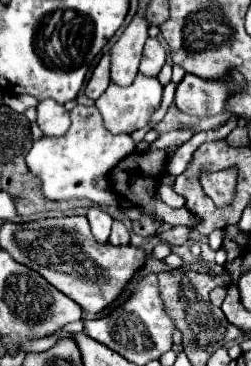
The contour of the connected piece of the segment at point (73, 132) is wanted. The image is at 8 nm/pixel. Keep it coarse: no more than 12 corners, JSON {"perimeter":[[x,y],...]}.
{"perimeter":[[75,105],[61,137],[25,155],[51,201],[117,205],[95,181],[135,151],[105,129],[97,105]]}

